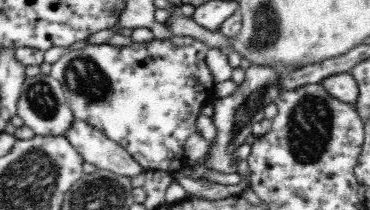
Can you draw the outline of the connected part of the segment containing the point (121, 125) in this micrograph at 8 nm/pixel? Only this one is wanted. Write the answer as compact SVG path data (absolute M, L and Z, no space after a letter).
M173 36L149 43L114 47L107 43L69 50L52 64L50 76L61 85L74 117L97 128L121 144L145 171L165 171L177 176L188 162L183 146L199 127L195 126L201 107L214 97L213 74L205 62L208 47L193 37Z

